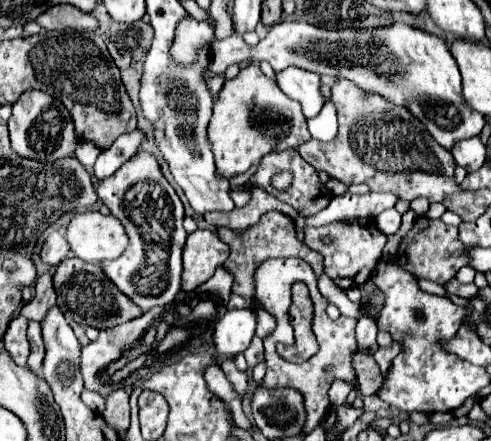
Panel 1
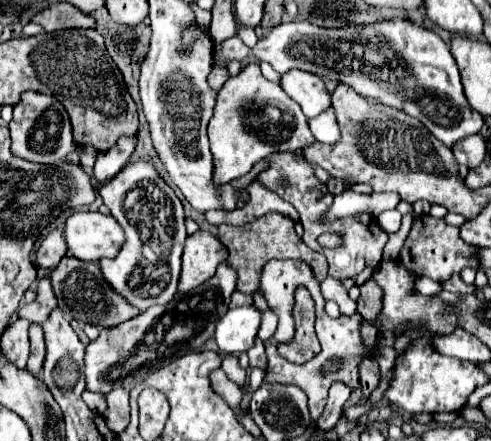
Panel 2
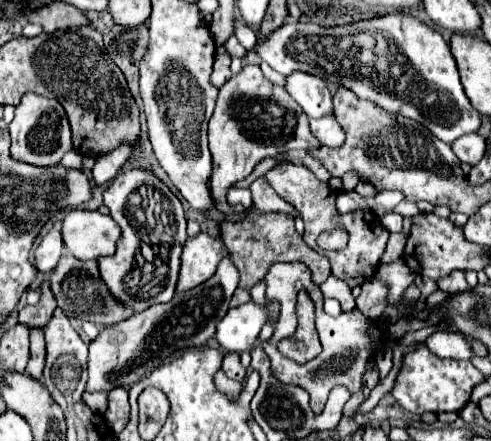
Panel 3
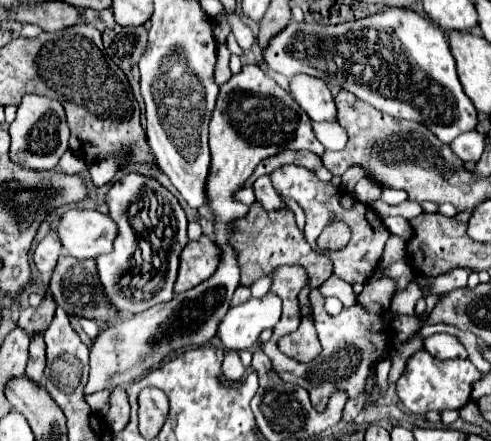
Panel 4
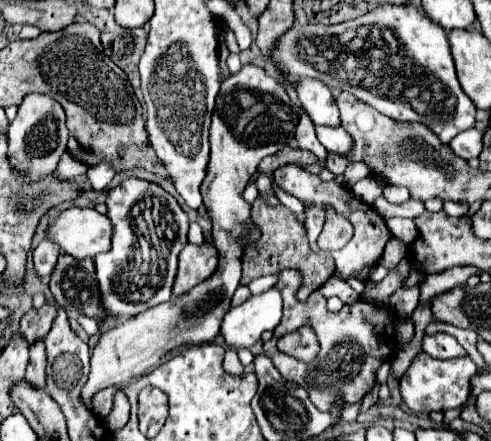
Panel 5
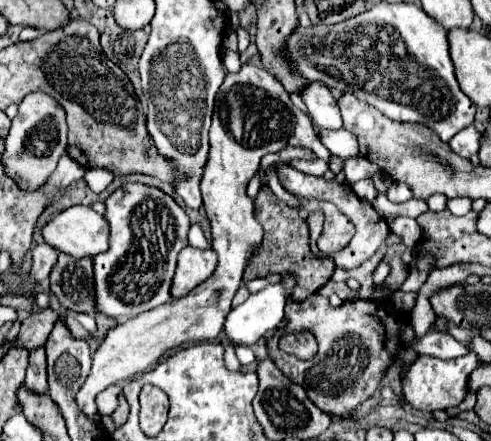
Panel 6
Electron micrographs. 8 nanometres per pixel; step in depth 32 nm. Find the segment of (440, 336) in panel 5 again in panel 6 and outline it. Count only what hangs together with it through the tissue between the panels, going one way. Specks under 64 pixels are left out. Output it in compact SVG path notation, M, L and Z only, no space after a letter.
M426 332L422 338L414 338L410 346L416 350L416 354L434 358L458 358L468 352L454 336L440 332Z

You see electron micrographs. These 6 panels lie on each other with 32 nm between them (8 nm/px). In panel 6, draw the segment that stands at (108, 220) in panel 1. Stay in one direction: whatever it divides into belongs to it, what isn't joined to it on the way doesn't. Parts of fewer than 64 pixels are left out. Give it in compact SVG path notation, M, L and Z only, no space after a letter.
M70 206L42 228L46 244L74 258L108 250L108 222L90 206Z

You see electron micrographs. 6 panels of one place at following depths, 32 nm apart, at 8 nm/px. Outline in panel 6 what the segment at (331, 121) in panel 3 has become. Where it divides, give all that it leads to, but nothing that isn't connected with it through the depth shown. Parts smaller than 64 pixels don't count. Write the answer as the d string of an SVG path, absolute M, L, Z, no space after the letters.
M322 130L322 142L338 158L352 158L358 152L356 136L348 130Z

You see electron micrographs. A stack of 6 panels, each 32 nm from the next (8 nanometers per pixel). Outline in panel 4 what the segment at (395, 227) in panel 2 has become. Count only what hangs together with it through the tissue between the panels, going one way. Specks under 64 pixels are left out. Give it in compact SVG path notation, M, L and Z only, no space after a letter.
M384 218L384 226L392 232L392 234L396 234L396 236L400 236L402 240L410 240L412 238L412 224L410 224L410 220L406 220L406 218Z

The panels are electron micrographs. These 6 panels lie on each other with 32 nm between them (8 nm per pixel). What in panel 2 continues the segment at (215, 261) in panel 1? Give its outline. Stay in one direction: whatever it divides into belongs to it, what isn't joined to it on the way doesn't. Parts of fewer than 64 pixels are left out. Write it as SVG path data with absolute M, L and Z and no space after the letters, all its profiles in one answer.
M200 230L186 238L182 254L182 272L180 272L180 292L194 290L214 276L216 266L228 258L226 246L206 230Z

